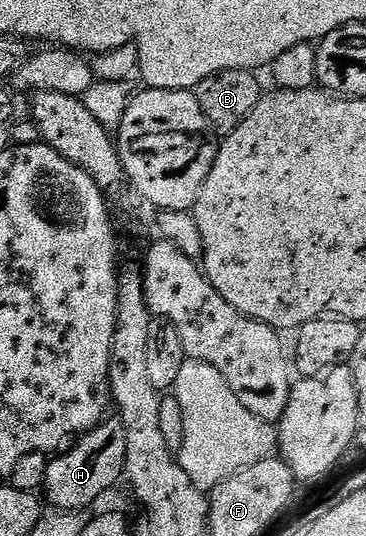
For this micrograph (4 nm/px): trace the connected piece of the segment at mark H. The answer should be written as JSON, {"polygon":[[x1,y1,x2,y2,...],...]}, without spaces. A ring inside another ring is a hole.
{"polygon":[[118,416,108,417,106,420,94,426,92,430,82,435,70,448,64,449,58,456,52,457,51,463,47,466,43,478,47,481,47,498,56,510,73,510,76,512,86,511,86,506,91,506,98,500,102,494,107,494,115,485,118,484,119,478,124,477,125,471,125,428,123,421]]}

